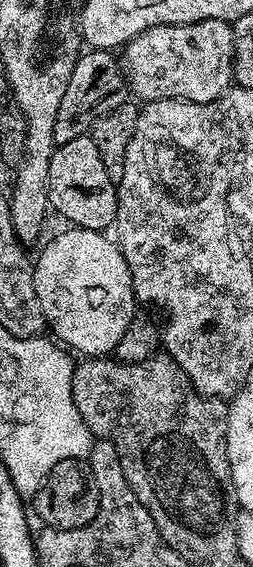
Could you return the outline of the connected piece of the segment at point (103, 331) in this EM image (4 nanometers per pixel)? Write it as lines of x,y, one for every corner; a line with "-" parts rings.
72,226
56,239
42,244
43,252
34,260
33,285
37,289
37,301
41,301
48,328
64,346
75,349
88,358
102,358
112,354
121,337
128,331
132,317
137,313
135,286
131,284
131,267
125,261
118,242
111,243
101,231
86,231
83,227

